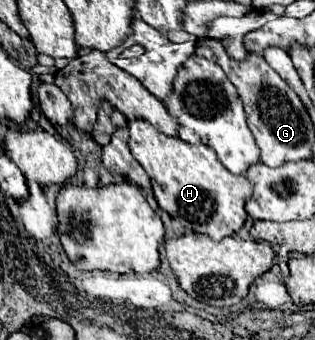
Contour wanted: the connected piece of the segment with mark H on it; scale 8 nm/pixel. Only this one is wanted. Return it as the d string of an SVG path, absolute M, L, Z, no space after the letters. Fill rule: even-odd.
M136 119L130 121L130 153L134 155L134 159L144 167L144 171L148 173L150 181L152 181L152 189L154 189L154 197L158 201L158 205L170 215L174 217L178 223L182 223L186 229L192 229L196 233L204 233L210 235L214 241L220 241L228 235L234 235L242 229L248 213L244 209L246 199L252 195L252 183L244 177L244 175L232 175L216 157L216 153L206 147L206 145L190 145L178 137L168 137L164 133L160 133L156 127L152 127L148 121Z

